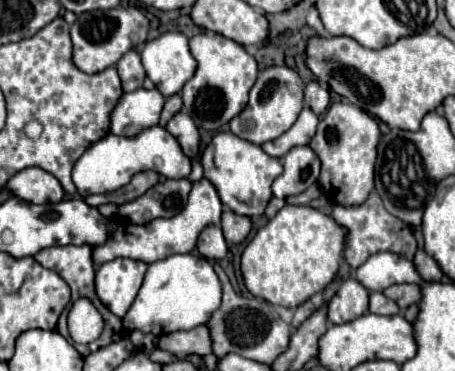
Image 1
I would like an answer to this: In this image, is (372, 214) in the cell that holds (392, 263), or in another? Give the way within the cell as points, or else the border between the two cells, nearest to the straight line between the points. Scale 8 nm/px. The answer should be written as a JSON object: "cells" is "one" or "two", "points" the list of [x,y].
{"cells":"two","points":[[354,270],[364,264],[369,257],[383,251],[402,253],[406,258],[414,260]]}

